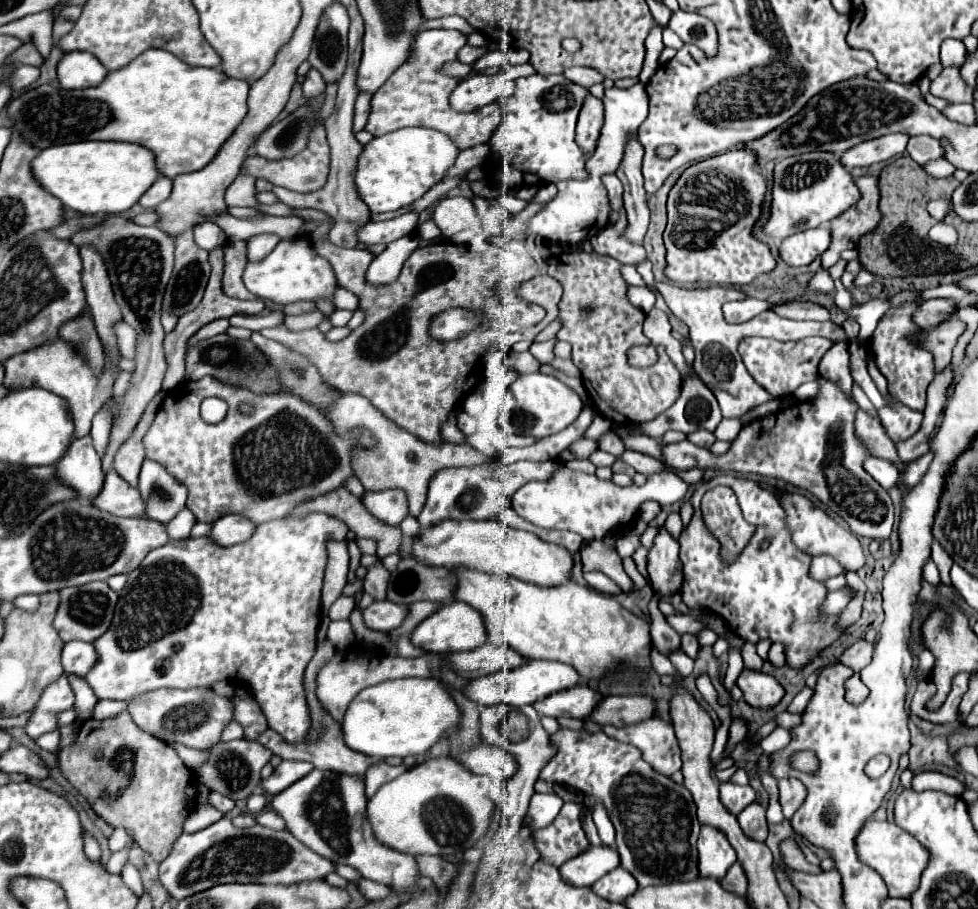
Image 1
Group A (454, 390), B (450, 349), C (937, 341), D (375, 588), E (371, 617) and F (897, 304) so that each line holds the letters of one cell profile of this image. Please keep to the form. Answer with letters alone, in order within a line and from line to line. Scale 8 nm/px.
A B
C
D
E
F

